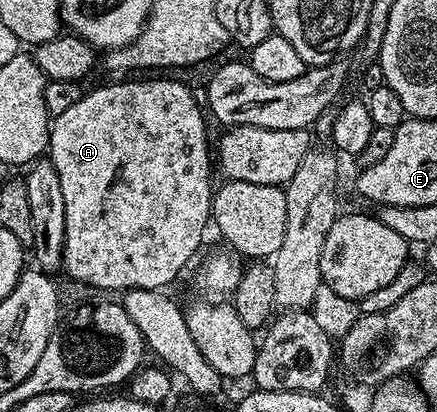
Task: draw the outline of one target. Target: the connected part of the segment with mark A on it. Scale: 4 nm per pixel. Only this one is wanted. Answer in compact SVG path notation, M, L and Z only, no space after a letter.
M121 79L121 80L118 80L118 81L121 81L121 82L119 82L119 83L118 83L118 85L101 85L101 86L99 86L99 87L98 87L98 89L93 89L93 90L91 90L91 91L90 91L90 93L89 93L89 90L88 90L88 92L86 92L86 93L85 93L85 94L84 94L84 95L82 95L82 97L81 97L81 98L80 98L80 99L79 99L79 103L74 103L74 104L72 104L72 106L71 106L71 107L70 107L70 108L68 108L68 109L67 109L67 111L65 111L65 112L63 112L63 113L62 113L62 114L59 114L59 116L57 116L57 117L54 117L54 118L52 118L52 121L51 121L51 128L50 128L50 130L49 130L49 143L48 143L48 146L47 146L47 159L48 159L48 161L50 161L50 163L52 163L52 165L53 165L53 166L54 166L54 167L55 167L55 172L56 172L56 173L58 173L58 175L59 175L59 184L60 184L60 185L62 185L62 187L63 187L63 207L64 207L64 208L65 208L65 209L66 209L66 210L67 210L67 231L66 231L66 232L65 232L65 246L64 246L64 247L63 247L63 269L64 269L64 272L66 272L66 271L67 271L67 272L69 272L69 273L70 273L70 275L71 275L71 276L73 276L73 277L74 277L74 279L75 279L75 280L77 280L77 281L78 281L78 283L79 283L79 284L81 284L81 285L90 285L90 287L91 287L91 288L93 288L93 289L119 289L119 290L118 290L118 291L126 291L126 290L128 290L128 289L156 289L156 290L164 290L164 289L165 289L165 288L166 288L166 287L167 287L167 286L165 286L165 285L169 285L169 284L171 284L171 283L172 283L172 281L173 281L173 280L175 280L175 279L176 279L176 277L177 277L177 276L179 276L179 275L180 275L180 273L181 273L181 272L183 272L183 271L184 271L184 269L185 269L185 264L187 264L187 263L188 263L188 261L189 261L189 260L191 260L191 259L192 259L192 257L193 257L193 256L195 256L195 255L196 255L196 253L197 253L197 248L199 248L199 247L200 247L200 245L201 245L201 240L203 240L203 239L204 239L204 237L205 237L205 224L206 224L206 225L207 225L207 226L208 226L208 225L209 225L209 224L210 224L210 221L211 221L211 214L212 214L212 211L213 211L213 194L214 194L214 192L215 192L215 185L214 185L214 182L212 182L212 183L211 183L211 182L209 182L209 161L210 161L210 165L211 165L211 141L210 141L210 145L209 145L209 137L208 137L208 135L207 135L207 134L205 134L205 117L206 117L206 114L205 114L205 113L204 113L204 112L203 112L203 109L202 109L202 113L203 113L203 114L201 114L201 109L200 109L200 107L199 107L199 106L197 106L197 101L196 101L196 99L195 99L195 98L193 98L193 93L192 93L192 91L191 91L191 90L189 90L189 89L188 89L188 87L187 87L187 86L185 86L185 85L184 85L184 83L183 83L183 82L181 82L181 81L129 81L129 80L133 80L133 79Z

